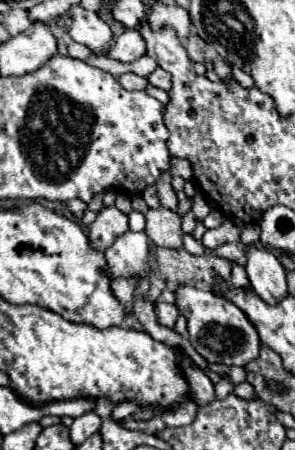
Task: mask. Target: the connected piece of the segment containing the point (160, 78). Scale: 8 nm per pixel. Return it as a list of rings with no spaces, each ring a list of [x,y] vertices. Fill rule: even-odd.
[[[156,67],[156,71],[152,71],[148,75],[148,83],[152,83],[154,87],[160,87],[160,89],[170,89],[168,73],[166,71],[160,71],[160,67]]]

